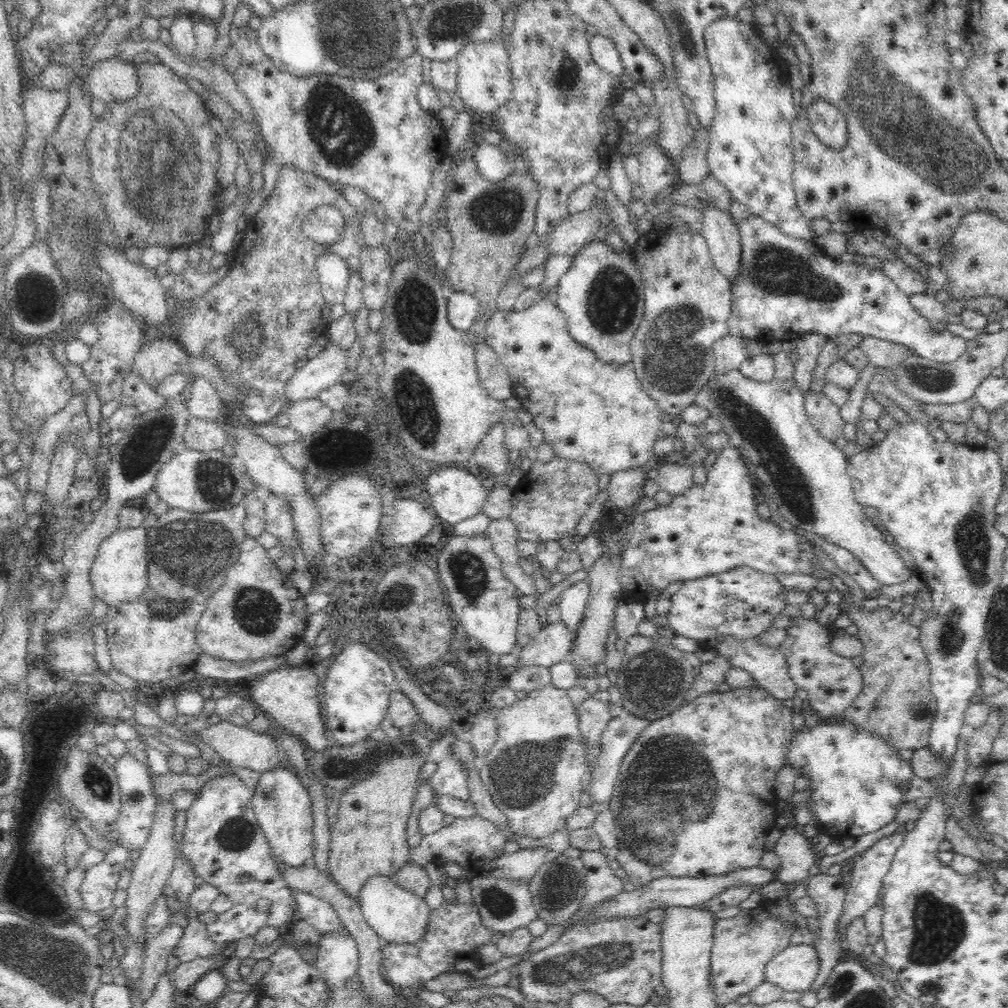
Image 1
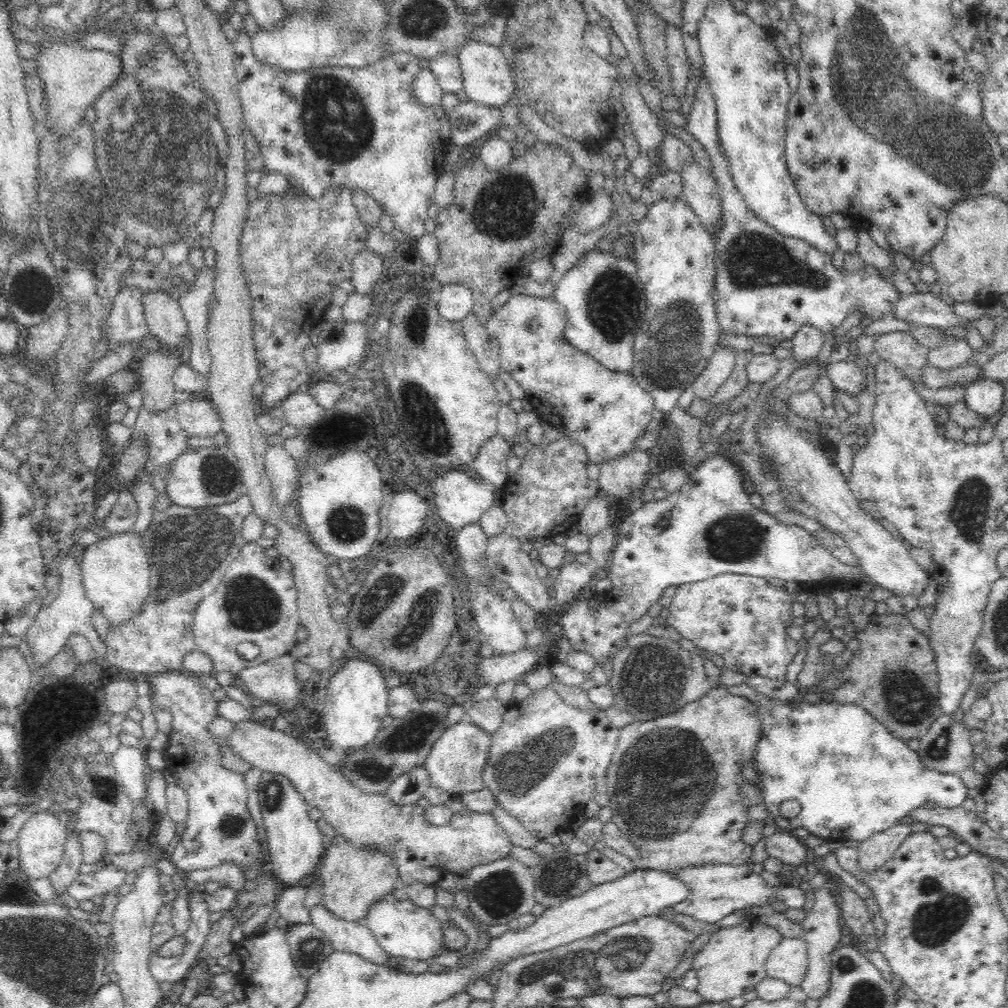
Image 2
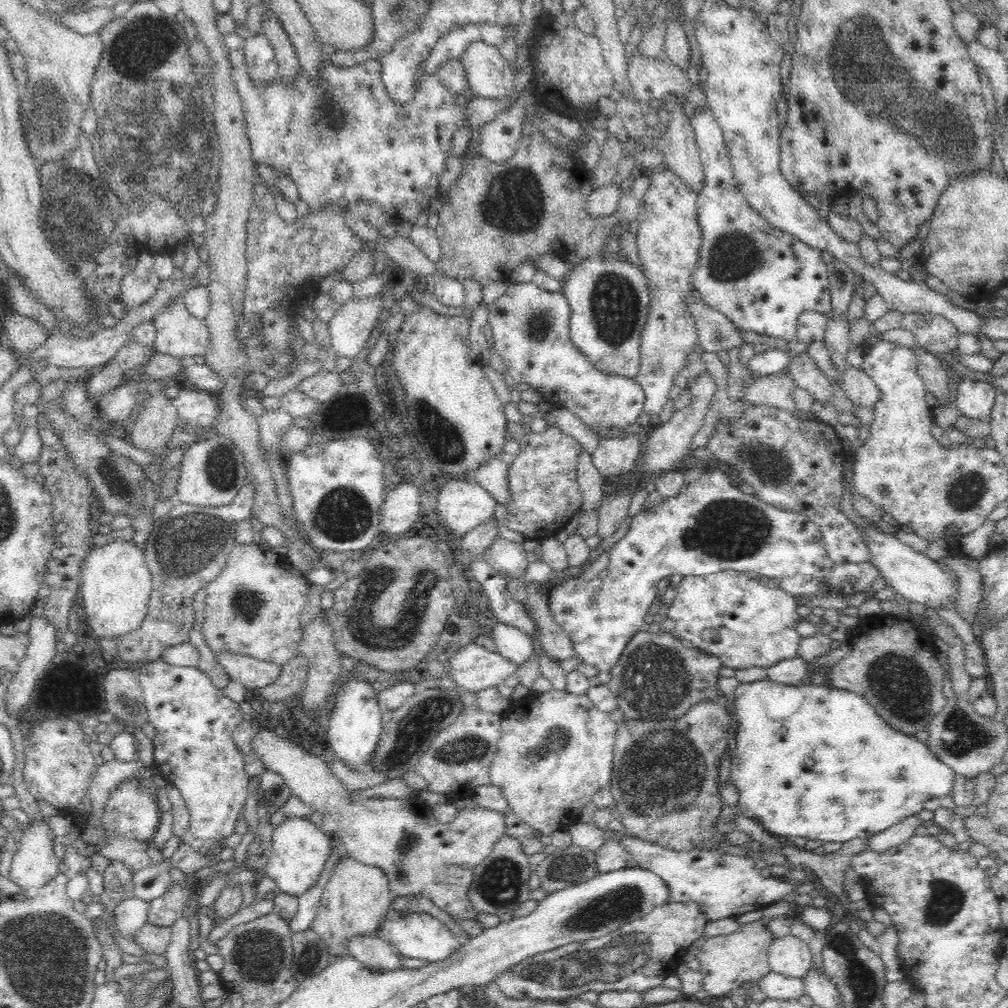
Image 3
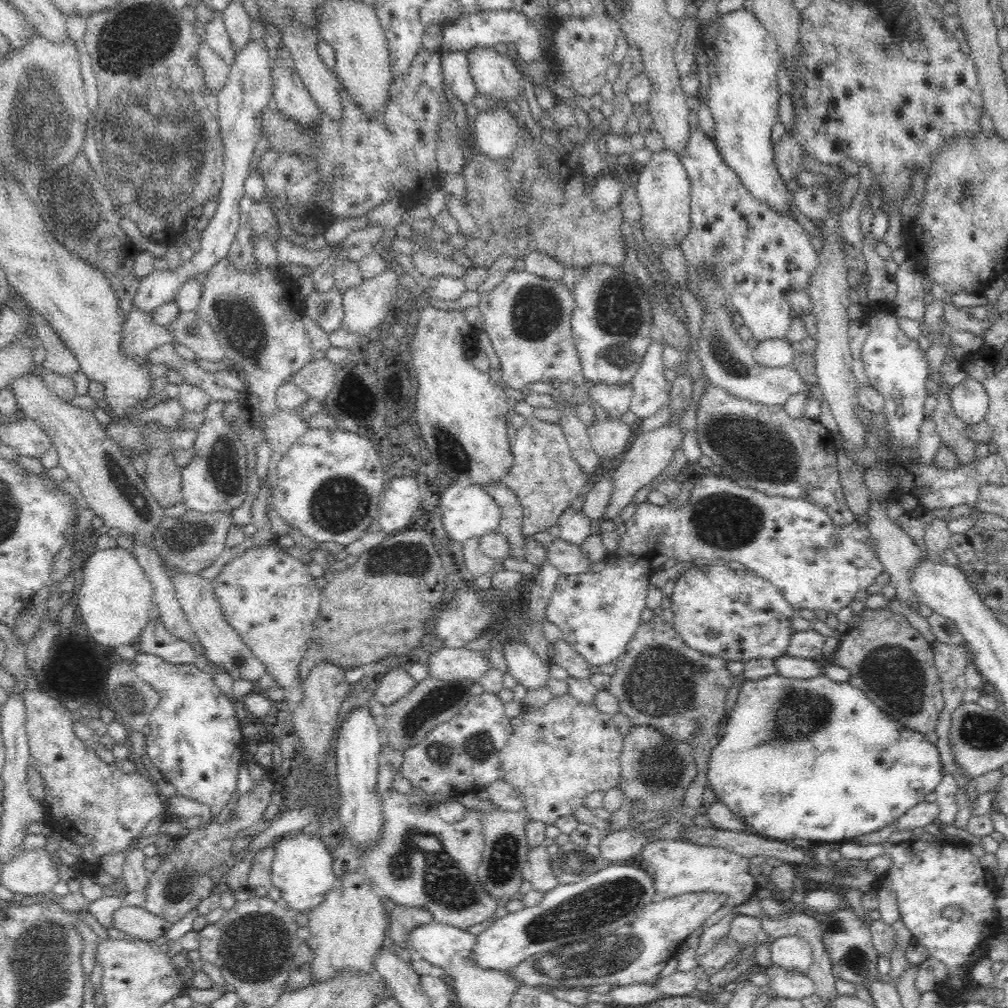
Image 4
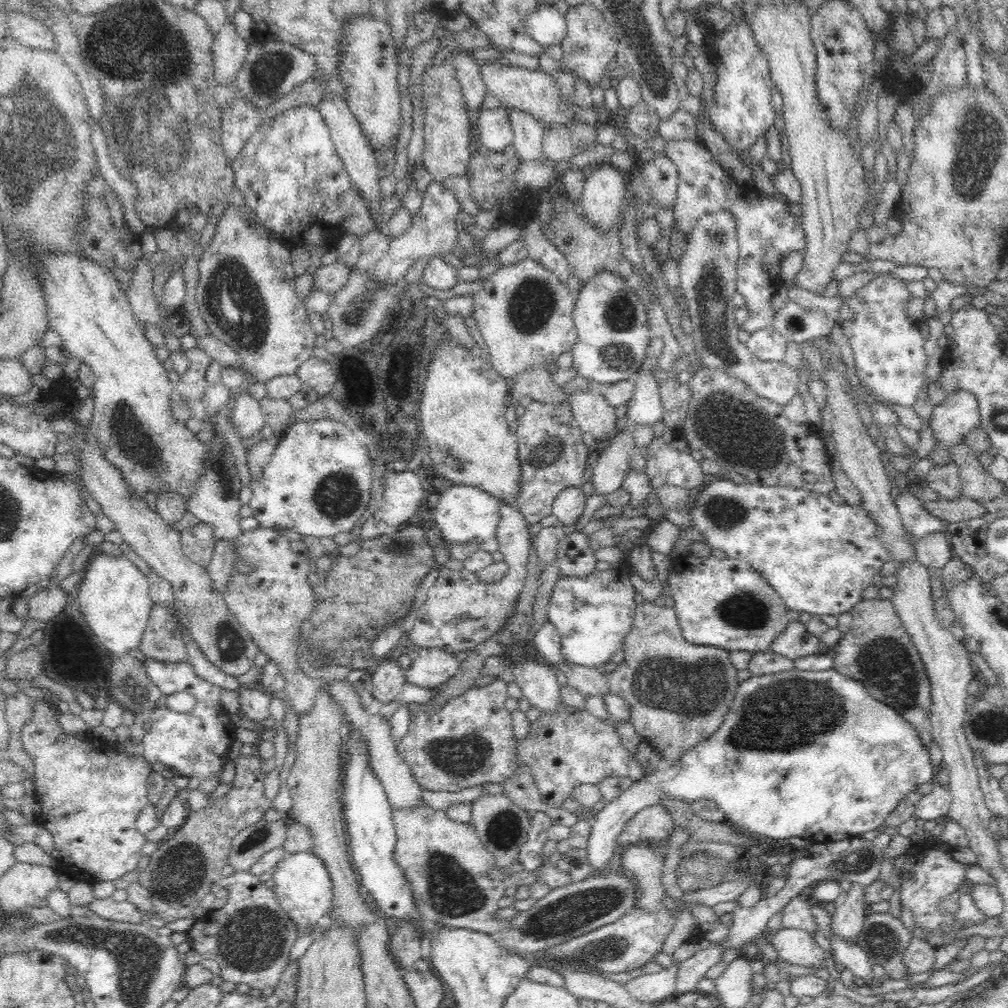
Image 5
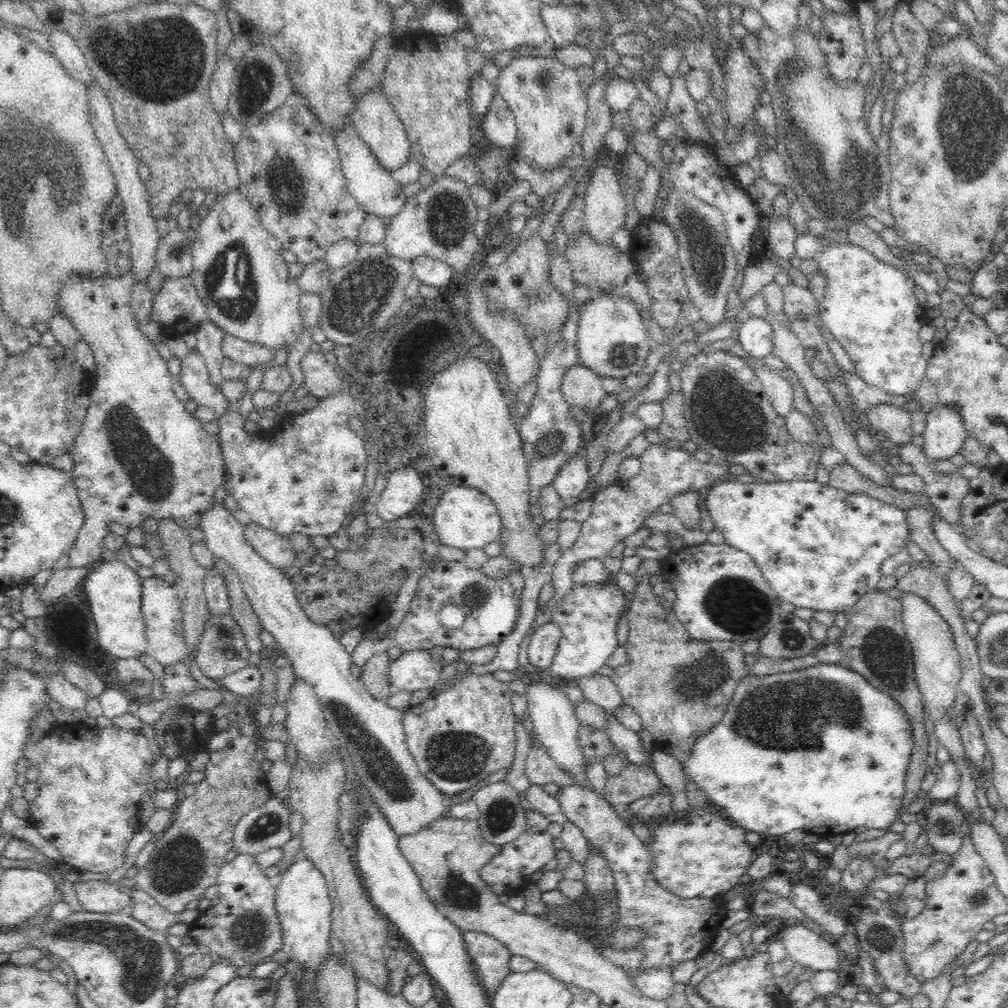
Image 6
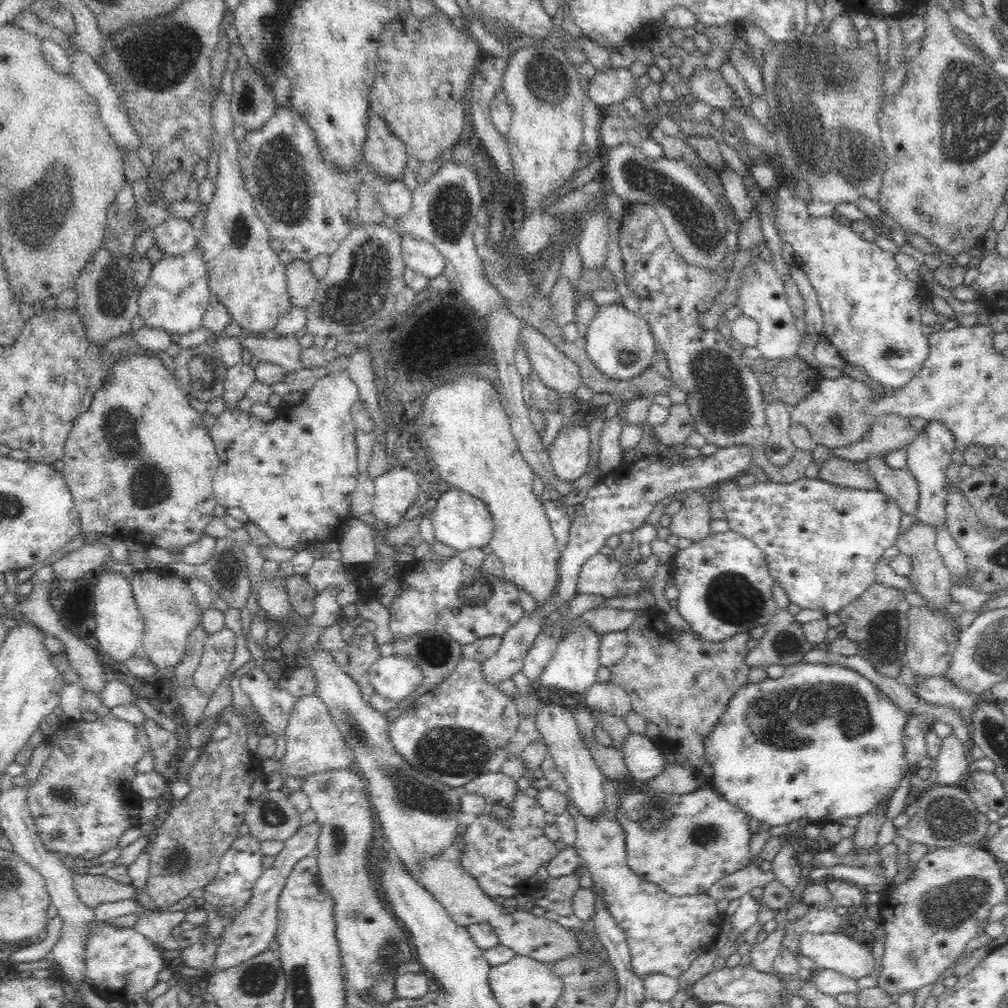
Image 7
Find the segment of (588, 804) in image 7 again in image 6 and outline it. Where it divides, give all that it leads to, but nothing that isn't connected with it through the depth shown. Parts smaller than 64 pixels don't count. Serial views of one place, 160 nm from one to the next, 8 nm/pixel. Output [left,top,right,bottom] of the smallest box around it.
[524,681,586,782]

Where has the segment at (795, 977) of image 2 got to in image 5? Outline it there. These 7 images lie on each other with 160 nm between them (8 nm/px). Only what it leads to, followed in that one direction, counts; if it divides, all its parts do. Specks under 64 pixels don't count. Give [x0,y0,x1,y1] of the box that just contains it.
[771,928,825,966]

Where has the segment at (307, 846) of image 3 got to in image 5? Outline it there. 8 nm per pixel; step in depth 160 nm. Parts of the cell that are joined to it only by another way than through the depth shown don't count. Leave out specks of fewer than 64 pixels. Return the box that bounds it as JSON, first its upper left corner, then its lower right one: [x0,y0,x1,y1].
[273,850,333,935]

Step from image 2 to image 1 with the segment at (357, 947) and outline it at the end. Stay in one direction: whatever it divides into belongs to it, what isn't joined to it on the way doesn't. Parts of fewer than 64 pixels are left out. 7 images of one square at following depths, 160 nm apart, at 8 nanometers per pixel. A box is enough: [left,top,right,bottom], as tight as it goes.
[292,892,343,935]

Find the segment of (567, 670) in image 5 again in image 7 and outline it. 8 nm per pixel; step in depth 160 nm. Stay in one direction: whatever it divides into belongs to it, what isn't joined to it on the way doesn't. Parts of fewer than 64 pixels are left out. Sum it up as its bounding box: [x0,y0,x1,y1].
[584,682,631,717]

